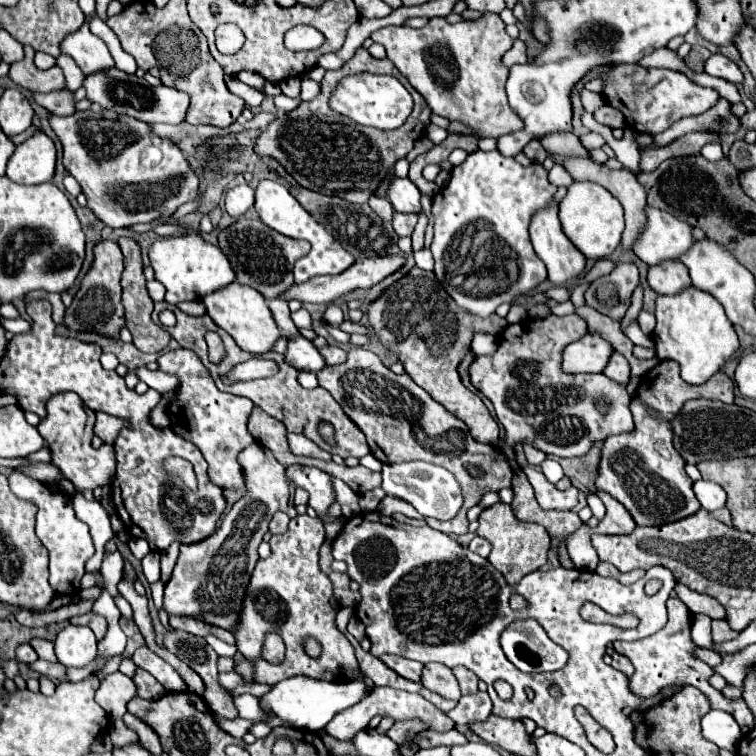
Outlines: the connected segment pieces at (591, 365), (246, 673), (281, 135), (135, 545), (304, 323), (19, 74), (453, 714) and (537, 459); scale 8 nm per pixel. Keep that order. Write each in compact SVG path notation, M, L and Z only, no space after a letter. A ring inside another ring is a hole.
M584 335L564 349L564 371L570 373L598 373L604 371L612 355L612 345L600 335Z
M242 659L234 665L234 671L244 679L244 681L254 681L254 663L250 659Z
M358 49L350 61L346 61L336 71L326 71L324 79L320 81L320 93L306 103L300 103L296 109L286 113L284 117L276 117L268 129L256 139L254 151L260 157L272 157L276 159L294 179L298 185L324 193L334 195L340 199L346 199L350 203L366 203L370 195L374 195L376 187L382 183L382 179L390 173L394 163L408 155L414 141L422 137L424 127L430 123L430 107L424 101L424 97L410 85L408 80L394 67L390 59L374 59L366 49ZM386 71L394 75L412 95L414 109L408 121L394 131L378 131L372 127L362 127L354 123L352 119L338 115L330 111L328 97L330 91L336 87L336 83L352 73L378 73Z
M132 539L132 541L128 543L128 547L130 547L130 551L132 551L132 555L134 555L136 559L142 559L144 555L150 553L150 547L148 547L148 543L146 543L144 539Z
M304 308L291 313L291 318L298 329L312 329L312 319Z
M26 55L24 61L12 63L10 65L10 79L28 91L40 91L40 93L50 93L50 91L60 91L66 87L62 69L54 65L48 71L42 71L34 65L34 55Z
M476 691L470 695L464 695L458 705L448 711L446 715L456 723L456 725L468 725L472 721L484 721L492 713L492 701L488 693Z
M522 443L522 447L524 447L524 453L526 453L526 459L528 459L528 463L530 465L540 465L544 459L546 459L546 453L542 453L542 451L538 451L536 447L532 447L530 443Z

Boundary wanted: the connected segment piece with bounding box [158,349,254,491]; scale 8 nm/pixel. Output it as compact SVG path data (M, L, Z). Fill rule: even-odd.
M176 349L176 351L166 351L158 359L160 371L174 373L180 379L176 399L168 407L170 415L170 429L184 439L192 441L208 461L208 475L214 485L222 489L238 489L244 491L244 477L242 469L238 465L238 453L254 443L254 437L248 433L246 423L248 415L252 411L252 401L246 397L236 397L232 393L222 393L198 355L194 351L186 349Z

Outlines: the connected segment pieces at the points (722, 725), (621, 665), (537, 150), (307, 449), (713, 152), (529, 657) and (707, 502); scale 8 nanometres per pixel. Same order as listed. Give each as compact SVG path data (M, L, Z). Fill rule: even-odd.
M710 709L706 717L702 717L702 733L708 741L716 743L722 749L728 751L736 751L738 749L738 741L742 739L740 727L734 721L734 717L726 711L718 711L718 709Z
M614 653L612 655L612 667L626 674L628 677L632 676L634 673L634 666L630 660L620 653Z
M530 141L530 143L522 149L522 153L524 153L530 161L534 161L534 163L544 163L544 159L548 157L548 153L546 153L544 147L540 145L540 141Z
M286 433L286 439L288 439L290 451L300 453L300 455L306 455L306 453L308 453L310 457L330 461L330 453L326 453L324 449L320 449L320 447L318 447L314 441L310 441L308 437L304 437L304 435L294 435L294 433Z
M708 143L708 145L704 145L702 147L702 151L700 151L706 159L710 159L710 161L718 161L718 159L722 159L722 149L720 149L720 143Z
M536 619L512 621L502 631L500 645L508 661L524 673L558 671L566 665L566 651L552 643Z
M704 479L696 481L694 493L706 511L716 511L716 509L726 505L726 491L714 481L704 481Z

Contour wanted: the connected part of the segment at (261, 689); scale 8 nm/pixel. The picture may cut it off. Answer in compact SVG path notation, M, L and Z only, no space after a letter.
M254 683L251 686L238 686L235 689L231 690L234 695L241 695L243 693L249 693L260 698L262 695L267 693L272 686L266 684Z

